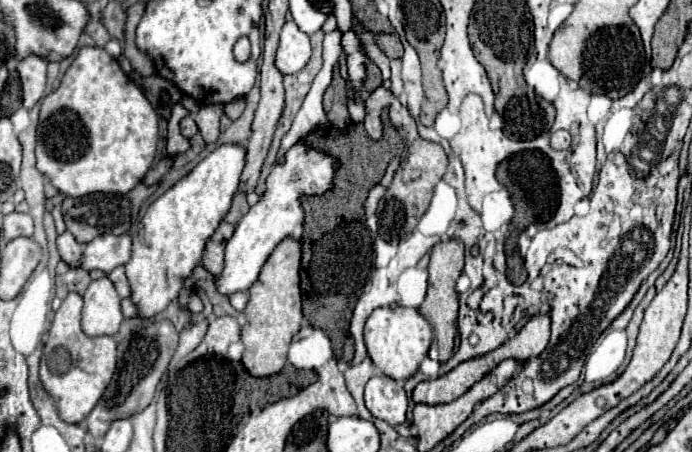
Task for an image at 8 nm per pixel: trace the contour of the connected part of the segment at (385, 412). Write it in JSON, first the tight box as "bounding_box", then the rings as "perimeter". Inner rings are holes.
{"bounding_box":[364,375,408,425],"perimeter":[[[386,375],[372,377],[366,383],[364,399],[366,399],[368,411],[374,417],[384,419],[390,425],[400,425],[400,423],[406,421],[408,395],[398,381],[390,379]]]}

